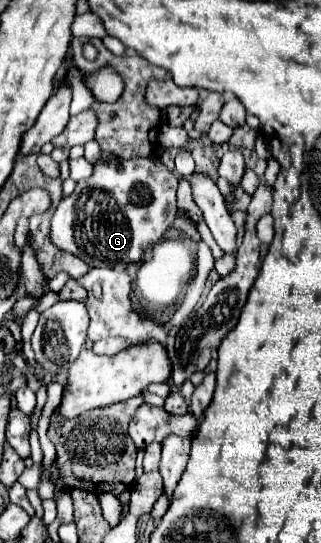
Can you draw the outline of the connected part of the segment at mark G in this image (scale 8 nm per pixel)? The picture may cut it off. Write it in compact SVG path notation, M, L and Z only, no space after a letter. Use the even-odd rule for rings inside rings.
M117 158L111 162L99 162L93 168L93 176L77 182L77 188L71 196L63 198L57 206L51 220L51 240L61 250L67 250L87 262L89 268L95 266L113 266L115 262L139 262L143 252L157 244L163 238L163 232L177 218L175 194L177 194L177 176L169 172L161 162L149 158Z

